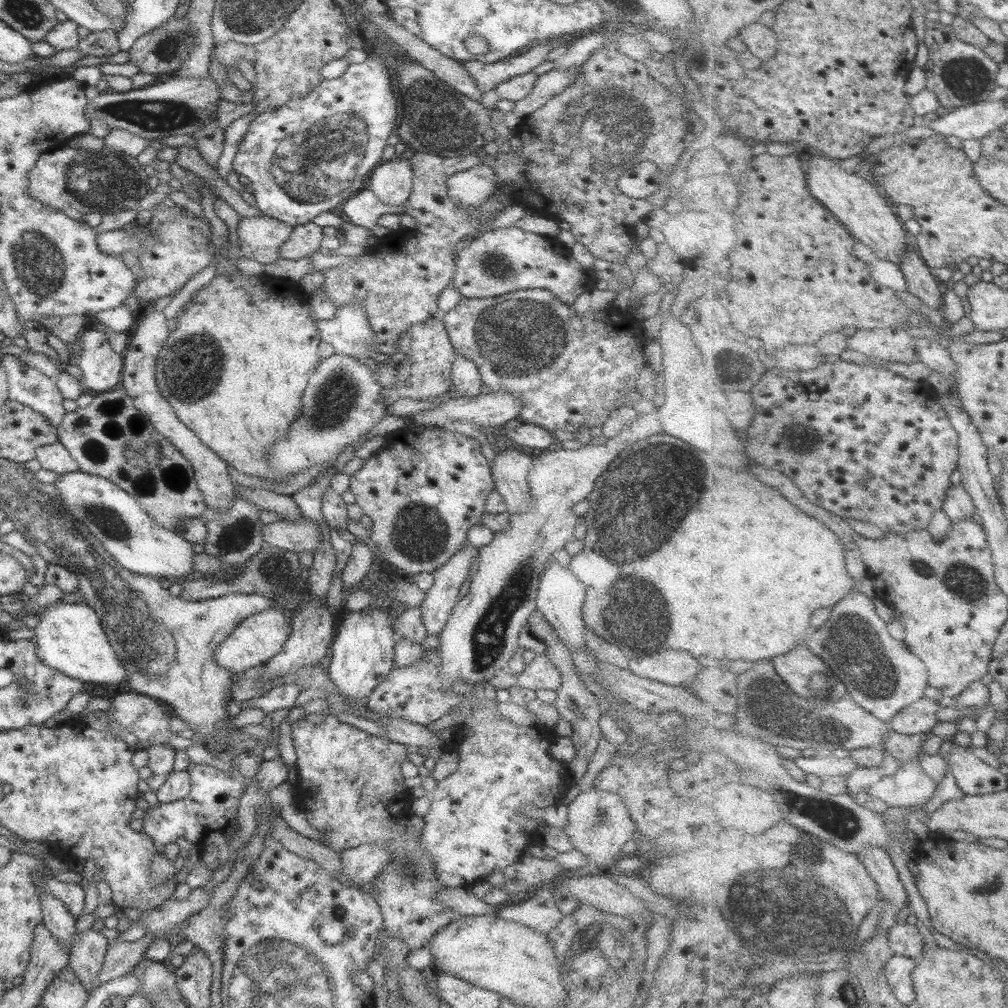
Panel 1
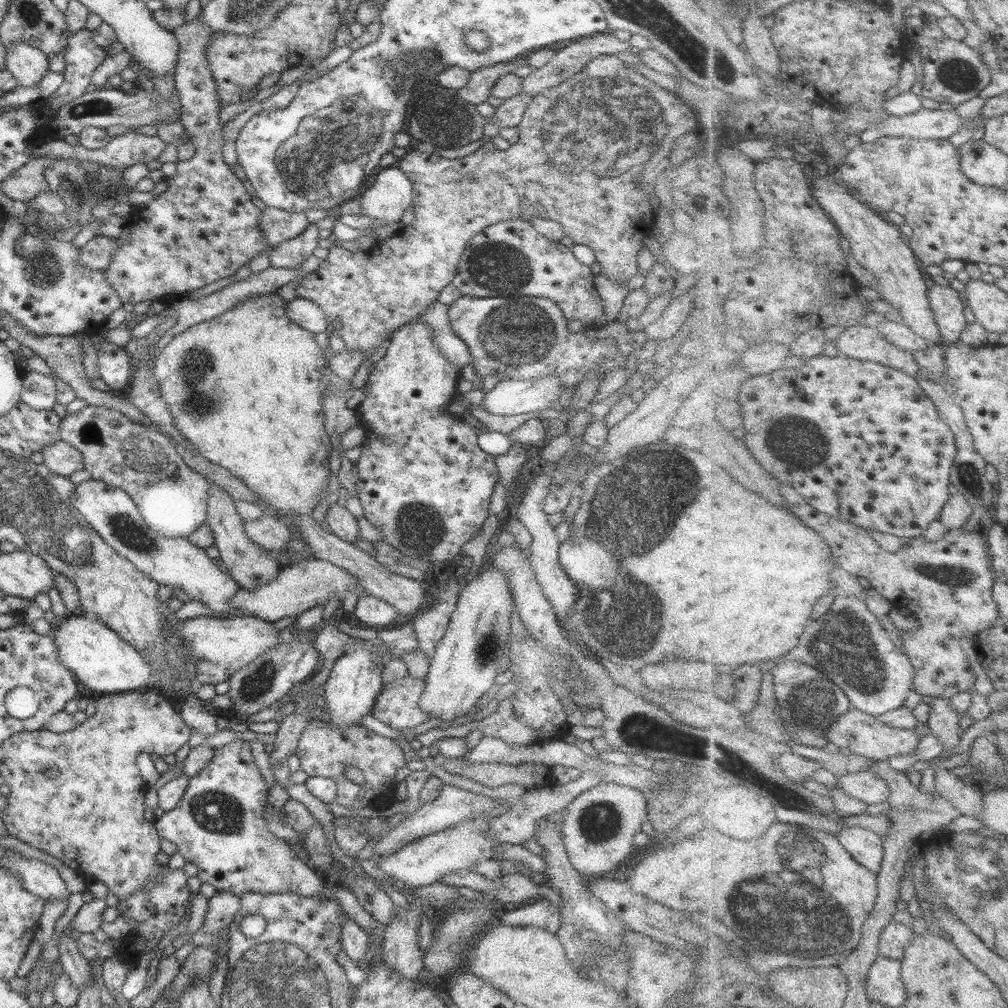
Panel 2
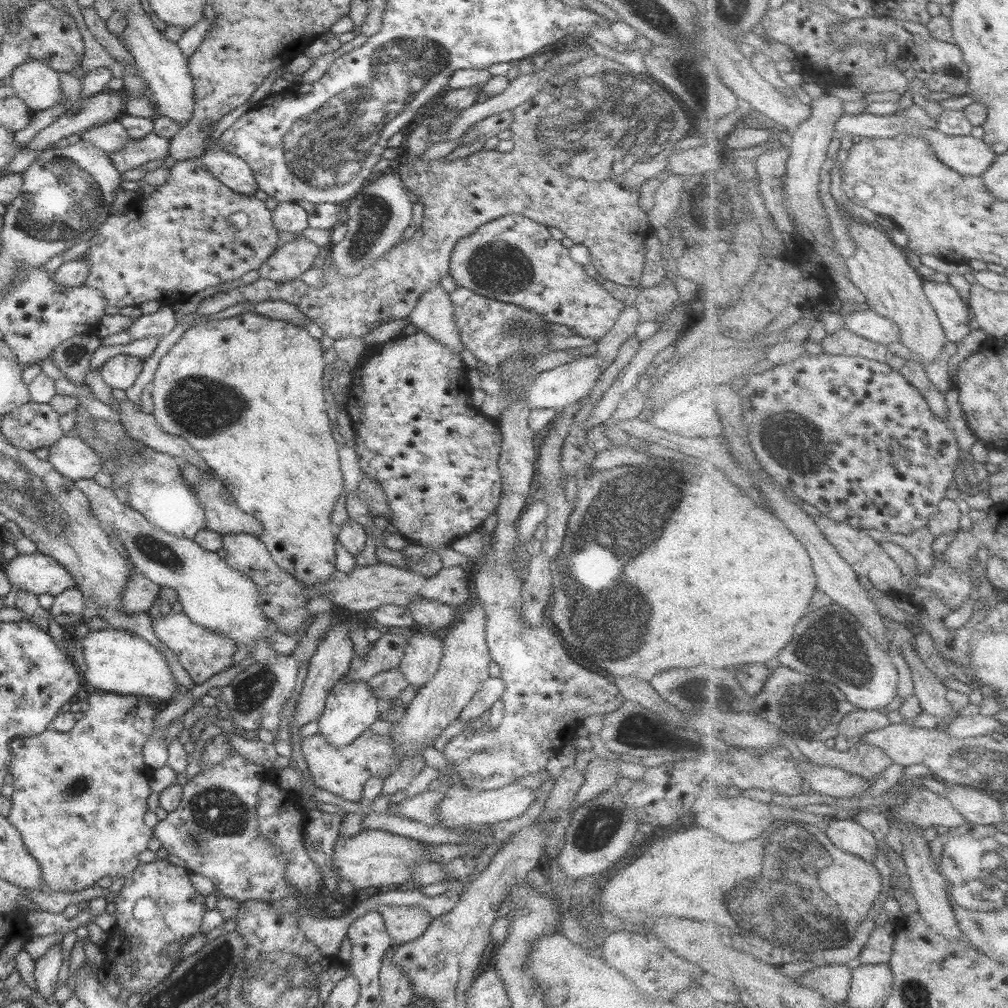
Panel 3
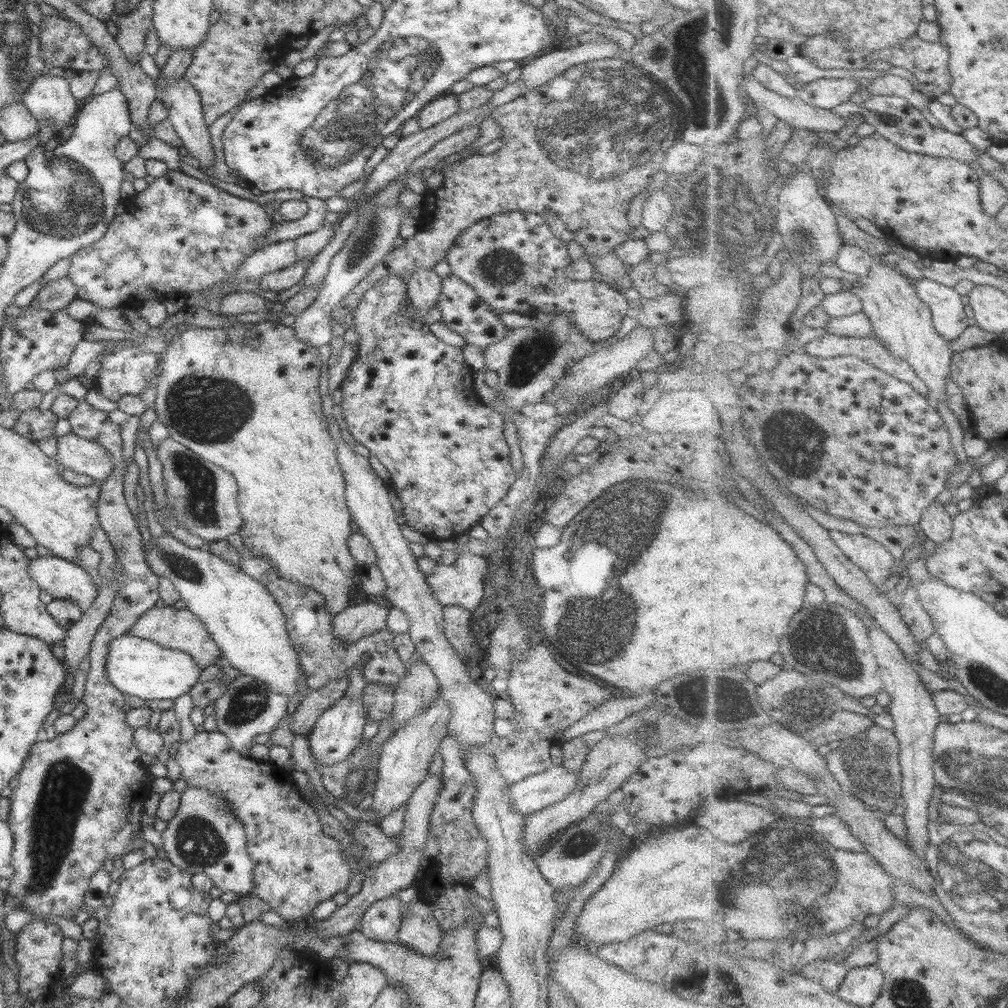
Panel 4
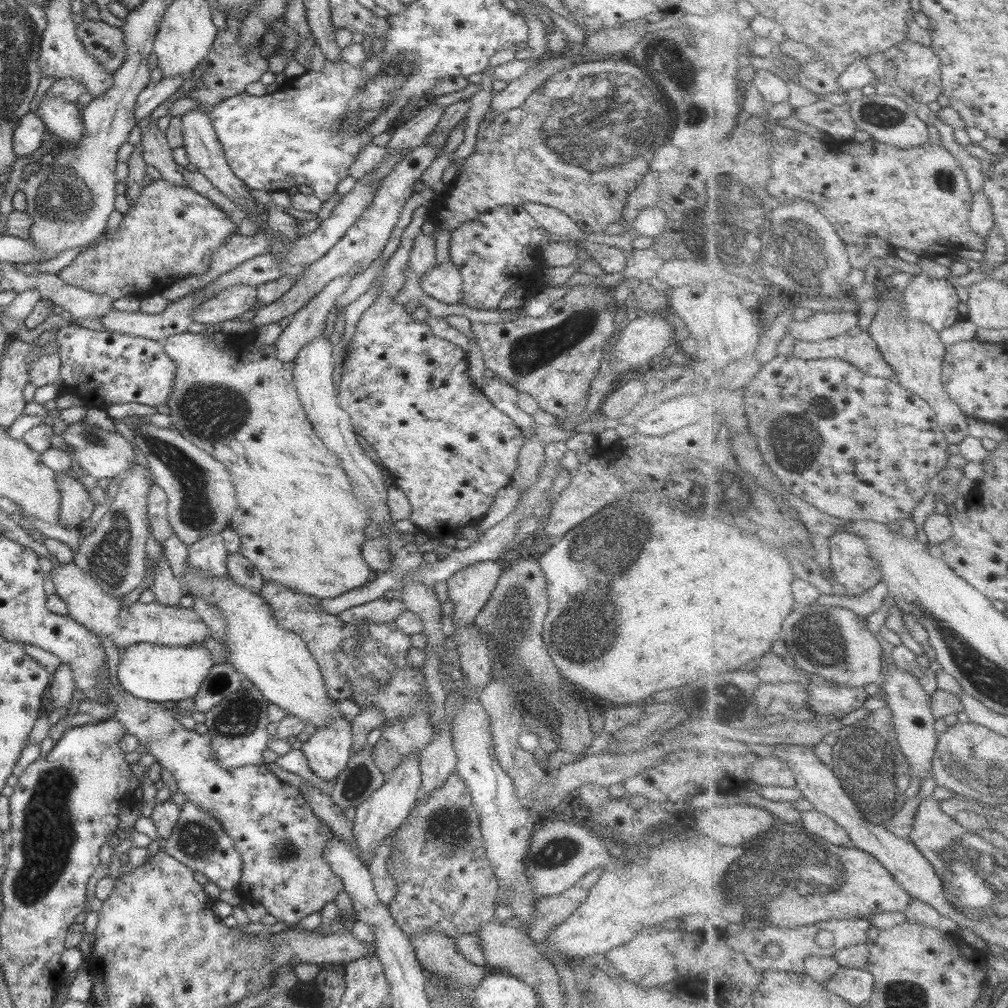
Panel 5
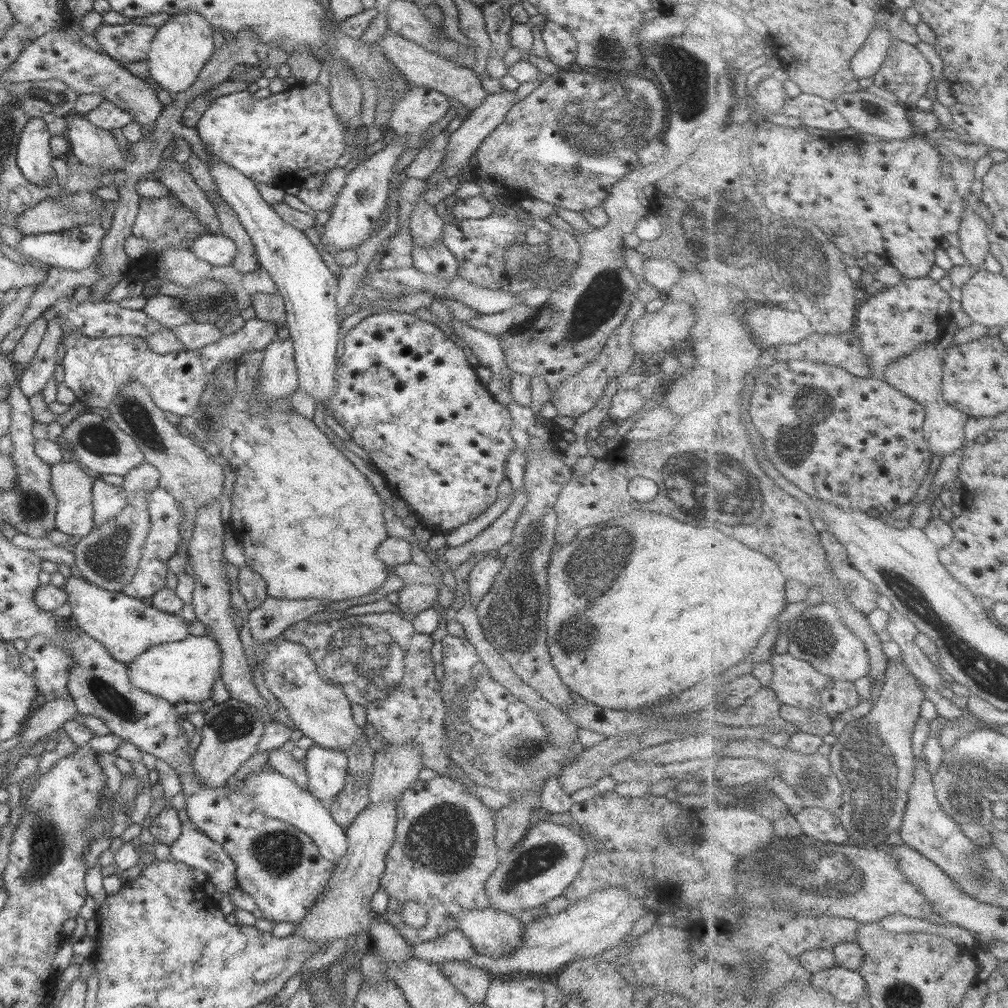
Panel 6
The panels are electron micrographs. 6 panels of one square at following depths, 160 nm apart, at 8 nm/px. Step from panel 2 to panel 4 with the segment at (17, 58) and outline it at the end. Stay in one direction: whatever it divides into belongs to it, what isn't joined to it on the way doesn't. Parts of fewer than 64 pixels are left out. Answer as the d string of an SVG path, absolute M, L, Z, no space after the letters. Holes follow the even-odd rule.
M40 73L23 92L22 103L24 103L36 120L53 120L55 132L68 133L74 123L73 116L78 112L78 100L73 97L68 79L64 77Z

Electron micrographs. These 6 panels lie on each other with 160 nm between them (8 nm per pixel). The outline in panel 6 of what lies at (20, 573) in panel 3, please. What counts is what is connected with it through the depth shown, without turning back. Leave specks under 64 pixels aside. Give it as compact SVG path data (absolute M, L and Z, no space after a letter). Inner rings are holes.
M71 575L63 586L72 607L71 618L88 636L98 640L114 657L129 665L139 654L154 646L180 642L191 636L189 624L177 613L164 612L122 592L107 591L82 577Z

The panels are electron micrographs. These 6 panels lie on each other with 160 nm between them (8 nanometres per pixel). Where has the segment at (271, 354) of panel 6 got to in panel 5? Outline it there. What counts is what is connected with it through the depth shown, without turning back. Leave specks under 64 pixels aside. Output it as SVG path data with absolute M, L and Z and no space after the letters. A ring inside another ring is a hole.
M344 273L330 279L305 307L293 314L291 323L283 328L275 342L278 360L294 361L307 344L323 334L328 314L335 310L334 302L346 292L354 276L354 273Z

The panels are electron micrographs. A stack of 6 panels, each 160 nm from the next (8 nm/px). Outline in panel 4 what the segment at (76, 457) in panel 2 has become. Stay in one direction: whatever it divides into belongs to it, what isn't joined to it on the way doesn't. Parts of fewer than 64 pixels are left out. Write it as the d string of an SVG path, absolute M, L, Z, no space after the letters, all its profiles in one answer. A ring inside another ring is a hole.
M70 433L58 437L58 463L72 472L89 476L97 483L103 481L114 468L115 462L100 443L88 441Z

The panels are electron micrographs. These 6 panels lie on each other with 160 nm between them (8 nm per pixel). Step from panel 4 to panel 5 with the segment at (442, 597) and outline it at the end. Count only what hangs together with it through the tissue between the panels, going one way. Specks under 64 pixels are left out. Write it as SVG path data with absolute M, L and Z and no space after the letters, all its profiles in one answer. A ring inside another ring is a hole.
M497 561L477 562L459 570L445 581L448 587L448 598L455 606L455 612L464 625L472 625L479 612L487 605L497 582L501 577L504 563Z

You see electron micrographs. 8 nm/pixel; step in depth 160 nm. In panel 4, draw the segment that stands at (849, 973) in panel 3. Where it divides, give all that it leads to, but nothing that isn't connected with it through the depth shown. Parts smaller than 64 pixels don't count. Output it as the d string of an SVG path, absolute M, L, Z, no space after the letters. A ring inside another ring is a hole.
M822 959L808 963L803 969L803 975L822 984L829 992L837 994L850 971L851 968L844 962L837 963L832 959Z

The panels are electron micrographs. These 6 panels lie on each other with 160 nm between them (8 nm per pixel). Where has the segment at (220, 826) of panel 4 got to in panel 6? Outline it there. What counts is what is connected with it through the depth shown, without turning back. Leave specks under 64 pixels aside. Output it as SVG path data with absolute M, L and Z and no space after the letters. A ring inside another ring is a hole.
M190 819L181 823L180 836L171 851L171 859L206 873L216 890L228 894L236 888L236 864L220 844L208 838Z

